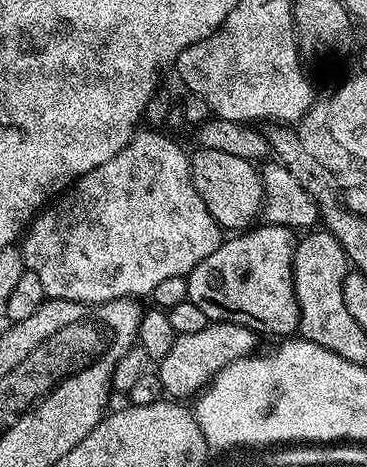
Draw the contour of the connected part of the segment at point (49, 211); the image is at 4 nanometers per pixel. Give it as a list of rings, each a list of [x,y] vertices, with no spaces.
[[[145,131],[131,135],[116,158],[108,158],[104,166],[96,166],[96,170],[75,180],[31,220],[20,244],[22,256],[27,269],[40,274],[49,299],[103,304],[121,296],[146,298],[164,278],[186,276],[222,244],[223,229],[208,214],[208,206],[190,181],[187,153],[182,153],[169,135]]]

